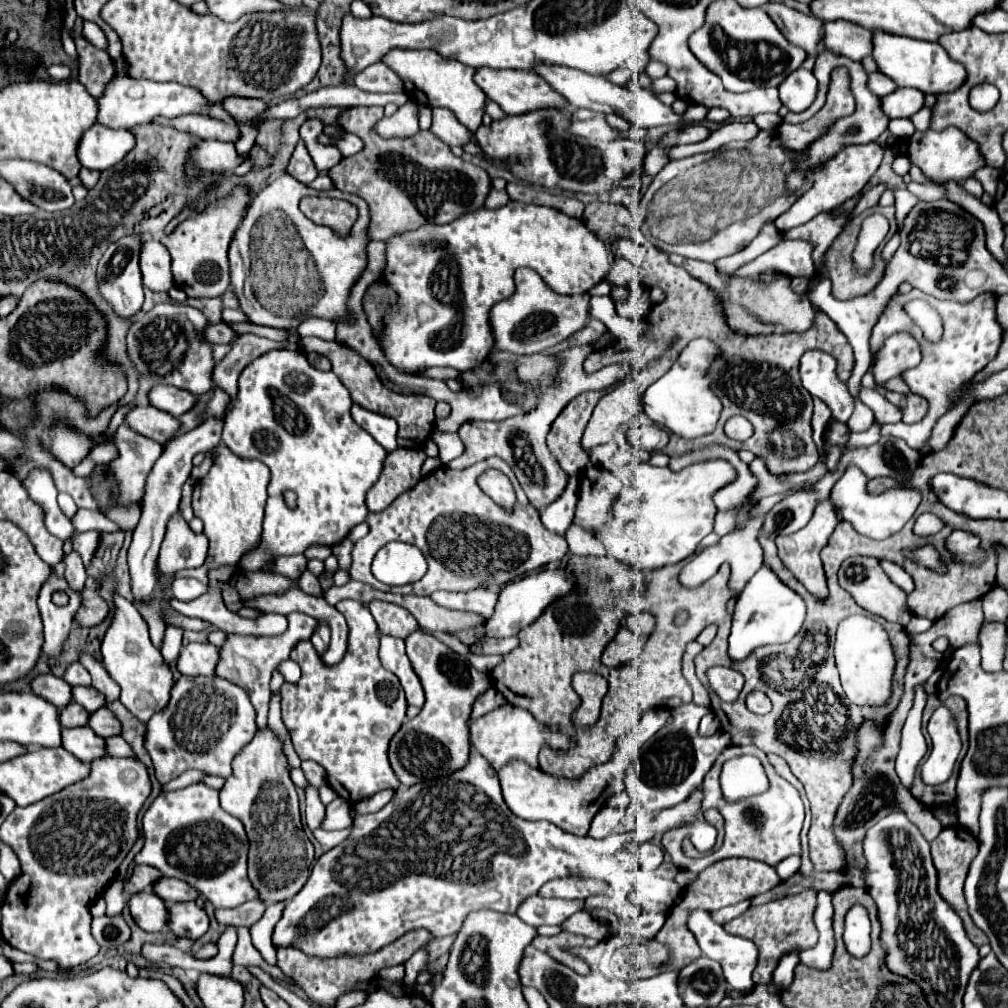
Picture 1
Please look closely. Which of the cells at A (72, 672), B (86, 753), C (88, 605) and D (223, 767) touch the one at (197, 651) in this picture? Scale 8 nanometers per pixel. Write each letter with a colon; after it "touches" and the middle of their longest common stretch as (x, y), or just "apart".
A: apart
B: apart
C: apart
D: touches (198, 675)

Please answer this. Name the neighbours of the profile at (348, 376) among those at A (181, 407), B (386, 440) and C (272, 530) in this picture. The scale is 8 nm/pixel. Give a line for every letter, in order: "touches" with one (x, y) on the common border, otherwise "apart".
A: apart
B: touches (381, 414)
C: touches (343, 385)

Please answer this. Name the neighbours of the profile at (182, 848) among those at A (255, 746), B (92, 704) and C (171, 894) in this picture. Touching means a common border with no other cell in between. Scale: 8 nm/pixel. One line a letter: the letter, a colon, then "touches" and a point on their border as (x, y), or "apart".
A: touches (247, 838)
B: apart
C: touches (184, 881)

